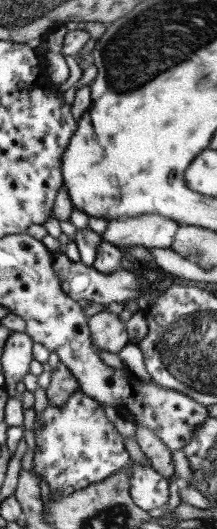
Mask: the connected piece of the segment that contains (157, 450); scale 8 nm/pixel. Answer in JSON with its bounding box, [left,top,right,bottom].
[132,422,176,482]

